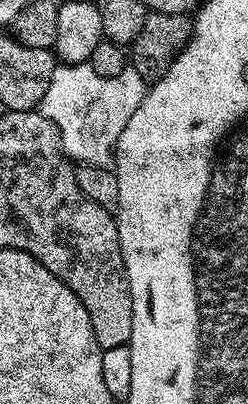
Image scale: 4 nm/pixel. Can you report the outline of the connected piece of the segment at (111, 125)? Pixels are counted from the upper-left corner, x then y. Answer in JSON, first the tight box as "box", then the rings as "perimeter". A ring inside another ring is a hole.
{"box":[38,64,146,167],"perimeter":[[[60,64],[50,76],[50,88],[46,88],[38,109],[58,128],[60,148],[73,163],[111,167],[118,136],[122,136],[122,128],[142,104],[145,93],[146,80],[131,64],[109,78],[98,76],[87,64]]]}

